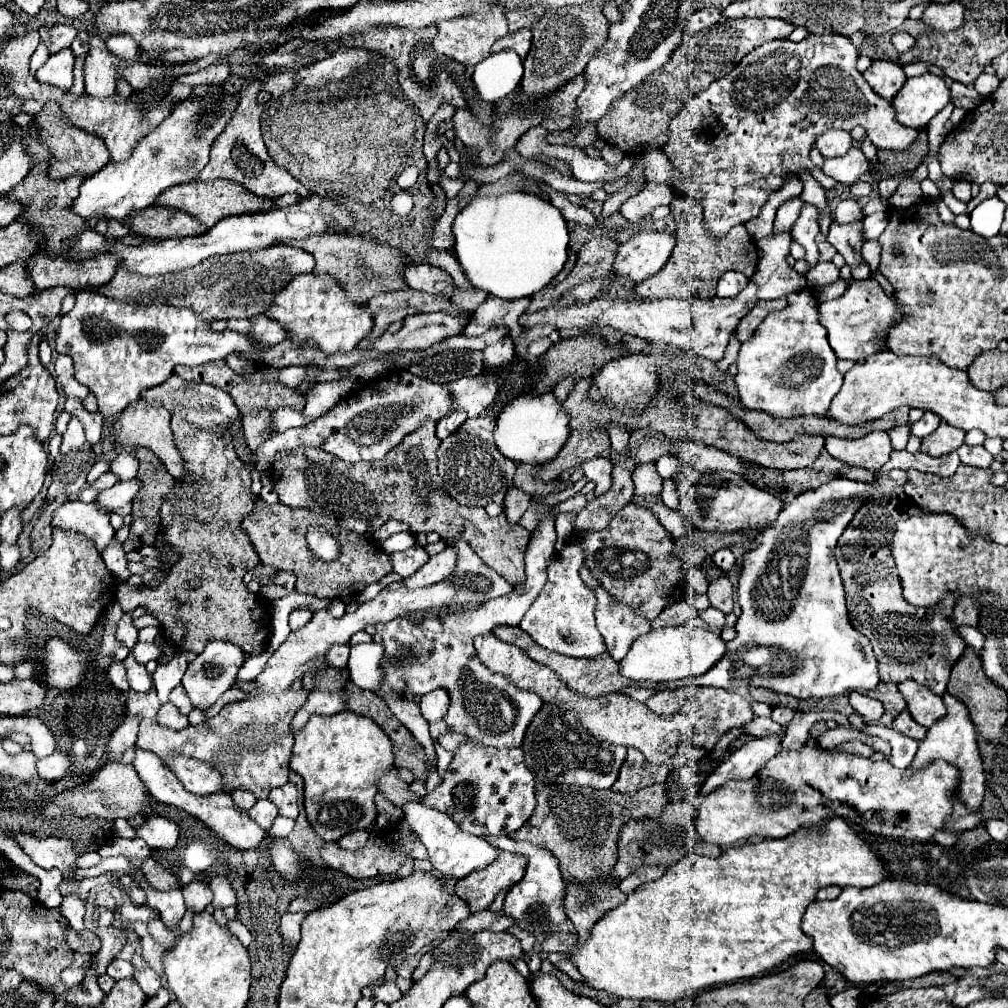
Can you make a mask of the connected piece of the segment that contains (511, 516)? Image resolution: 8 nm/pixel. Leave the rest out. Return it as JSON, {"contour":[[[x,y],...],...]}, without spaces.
{"contour":[[[511,487],[505,497],[505,515],[511,523],[517,523],[521,515],[527,511],[531,505],[531,497],[527,493],[521,493],[517,487]]]}

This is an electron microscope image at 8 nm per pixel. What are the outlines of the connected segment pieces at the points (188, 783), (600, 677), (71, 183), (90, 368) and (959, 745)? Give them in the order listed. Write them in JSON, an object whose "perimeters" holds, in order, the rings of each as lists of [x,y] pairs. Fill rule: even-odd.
{"perimeters":[[[[177,755],[165,765],[177,775],[183,787],[193,795],[211,795],[223,791],[223,775],[215,767],[211,767],[211,763]]],[[[499,625],[493,629],[493,635],[505,643],[511,643],[515,647],[519,647],[521,651],[525,651],[533,661],[553,669],[557,673],[557,677],[569,687],[573,689],[575,693],[581,693],[581,695],[587,695],[587,697],[599,697],[599,695],[607,695],[607,693],[615,693],[619,691],[621,687],[627,687],[627,685],[637,685],[637,687],[653,687],[653,683],[635,683],[635,681],[629,681],[625,677],[619,675],[619,669],[615,665],[615,661],[611,659],[611,655],[603,653],[603,655],[597,655],[597,657],[591,657],[591,659],[575,659],[575,657],[567,657],[567,655],[559,655],[559,653],[551,653],[543,647],[539,647],[521,627],[511,627],[511,625]]],[[[25,135],[23,145],[25,145],[27,153],[31,153],[31,157],[35,159],[35,167],[31,167],[31,171],[27,173],[27,177],[23,179],[23,183],[19,183],[17,187],[13,187],[3,197],[9,199],[9,201],[17,201],[17,203],[23,205],[23,215],[19,215],[19,221],[25,223],[25,225],[31,225],[31,229],[35,229],[35,231],[43,231],[43,249],[57,253],[61,249],[70,247],[73,235],[79,235],[85,229],[93,229],[97,221],[103,217],[83,219],[71,211],[71,203],[79,195],[79,185],[83,181],[83,175],[75,175],[71,179],[53,181],[53,179],[47,177],[47,165],[49,165],[47,159],[51,157],[47,145],[39,143],[37,135]]],[[[79,291],[75,307],[61,317],[59,329],[57,329],[57,353],[65,353],[75,363],[75,379],[89,387],[91,393],[95,393],[99,401],[99,413],[103,417],[113,417],[121,413],[129,403],[137,401],[141,397],[141,391],[151,389],[163,381],[167,381],[175,369],[175,365],[187,365],[195,367],[207,361],[225,359],[231,353],[251,353],[257,355],[269,347],[253,343],[247,339],[247,335],[241,335],[237,331],[221,331],[213,333],[209,329],[209,323],[195,317],[193,311],[185,307],[171,307],[171,305],[131,305],[131,303],[119,303],[115,299],[109,299],[105,295],[99,295],[97,291]]],[[[945,693],[943,701],[947,707],[947,715],[927,729],[927,735],[923,741],[919,741],[917,755],[911,761],[909,769],[915,769],[915,771],[923,769],[931,761],[937,761],[937,759],[943,759],[943,761],[955,765],[959,769],[961,777],[959,777],[959,785],[955,787],[953,799],[961,801],[969,811],[975,811],[975,809],[979,809],[979,805],[983,801],[983,791],[985,791],[985,773],[983,773],[981,755],[979,755],[979,747],[977,747],[975,725],[971,723],[969,715],[967,715],[967,707],[963,707],[963,703],[959,703],[959,699],[953,699],[949,693]]]]}

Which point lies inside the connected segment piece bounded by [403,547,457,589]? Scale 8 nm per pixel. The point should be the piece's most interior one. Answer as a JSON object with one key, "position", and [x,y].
{"position":[439,566]}

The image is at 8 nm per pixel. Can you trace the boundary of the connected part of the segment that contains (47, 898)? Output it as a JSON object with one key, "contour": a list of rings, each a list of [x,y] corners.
{"contour":[[[41,869],[37,873],[37,879],[41,881],[41,889],[39,889],[39,903],[43,903],[45,907],[55,907],[61,903],[59,897],[59,879],[63,877],[63,873],[59,869]]]}

